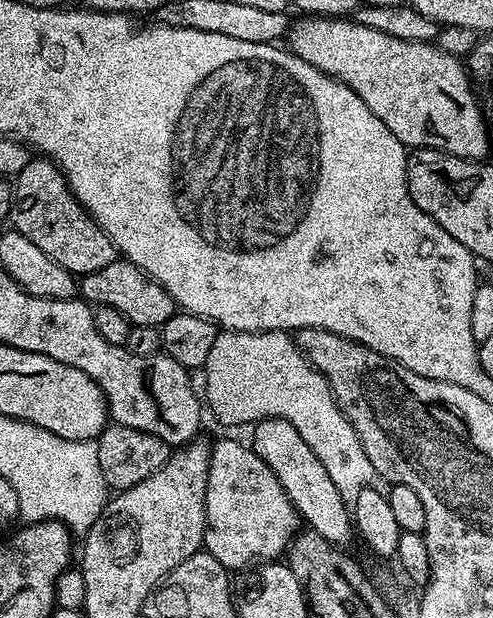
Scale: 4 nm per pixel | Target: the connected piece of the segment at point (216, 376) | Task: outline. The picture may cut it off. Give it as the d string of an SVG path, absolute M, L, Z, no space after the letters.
M223 330L216 333L201 374L207 377L206 405L209 410L211 405L221 425L243 426L246 422L263 422L266 418L289 420L289 424L301 432L301 440L313 448L313 456L321 460L344 502L354 504L374 483L371 481L376 481L373 464L369 464L369 456L365 456L365 448L361 448L353 424L349 424L335 403L326 376L311 365L288 331Z

